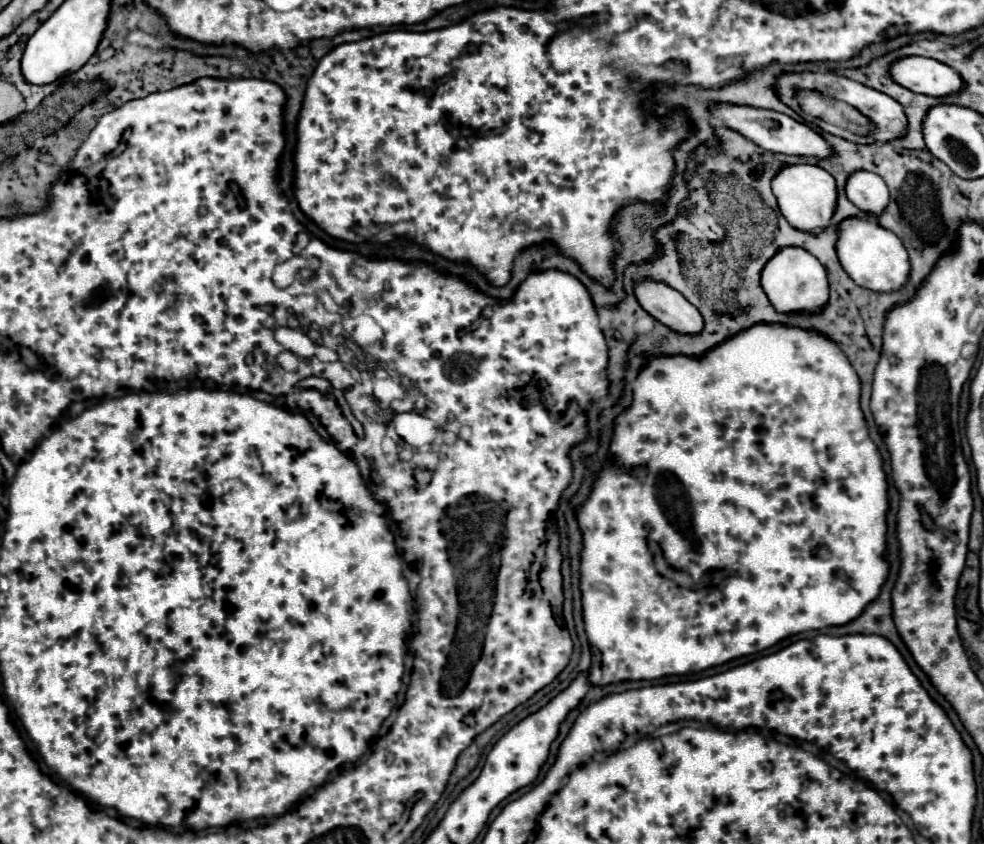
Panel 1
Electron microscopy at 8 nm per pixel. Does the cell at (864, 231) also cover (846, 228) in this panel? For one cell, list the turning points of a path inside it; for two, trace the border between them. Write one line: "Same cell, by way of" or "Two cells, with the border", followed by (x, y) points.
Same cell, by way of (855, 231)

